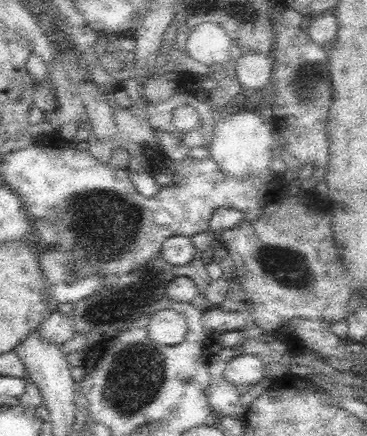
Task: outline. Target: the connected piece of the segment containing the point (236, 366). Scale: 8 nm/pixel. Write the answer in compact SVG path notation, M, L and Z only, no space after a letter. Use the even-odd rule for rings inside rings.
M242 354L226 364L223 377L235 386L253 385L266 376L267 363L264 356Z

